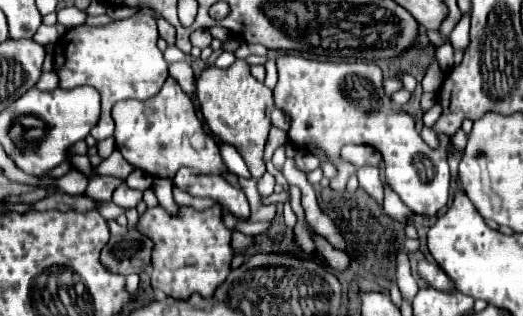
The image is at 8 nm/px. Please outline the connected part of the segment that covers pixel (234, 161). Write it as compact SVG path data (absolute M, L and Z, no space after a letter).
M221 141L221 143L217 143L217 145L221 147L221 149L219 149L219 153L221 153L221 159L223 159L225 167L227 167L231 173L239 175L239 177L251 179L251 171L249 171L249 167L247 167L245 159L239 155L239 151L237 151L235 147L229 147L229 145L225 145L223 141Z

